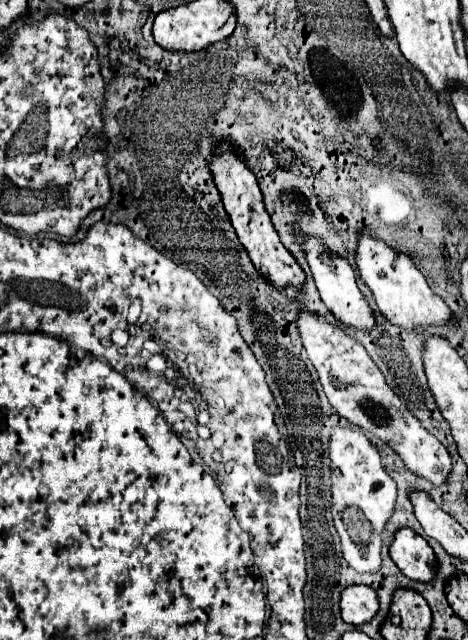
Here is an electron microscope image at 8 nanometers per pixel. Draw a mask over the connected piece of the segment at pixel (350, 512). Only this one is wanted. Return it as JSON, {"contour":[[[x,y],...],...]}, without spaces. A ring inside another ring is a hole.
{"contour":[[[333,428],[329,438],[331,458],[331,514],[341,538],[343,558],[357,572],[381,568],[381,532],[395,508],[397,488],[381,464],[379,450],[361,430]]]}

